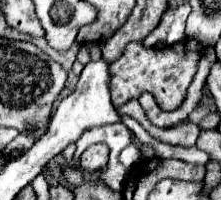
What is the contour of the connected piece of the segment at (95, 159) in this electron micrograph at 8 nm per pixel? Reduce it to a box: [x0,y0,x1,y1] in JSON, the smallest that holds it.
[80,145,108,171]

